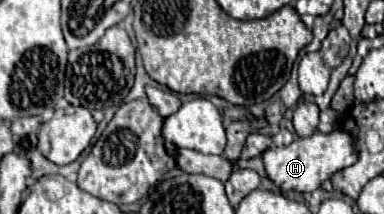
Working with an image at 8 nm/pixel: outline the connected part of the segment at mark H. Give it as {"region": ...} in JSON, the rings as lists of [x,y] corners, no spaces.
{"region":[[[315,131],[309,137],[299,137],[287,147],[269,147],[261,157],[265,165],[267,177],[283,191],[299,191],[299,193],[311,193],[321,187],[325,179],[329,179],[333,173],[341,171],[347,165],[353,165],[357,161],[357,155],[353,151],[355,141],[349,133],[333,131],[333,133],[319,133]]]}

